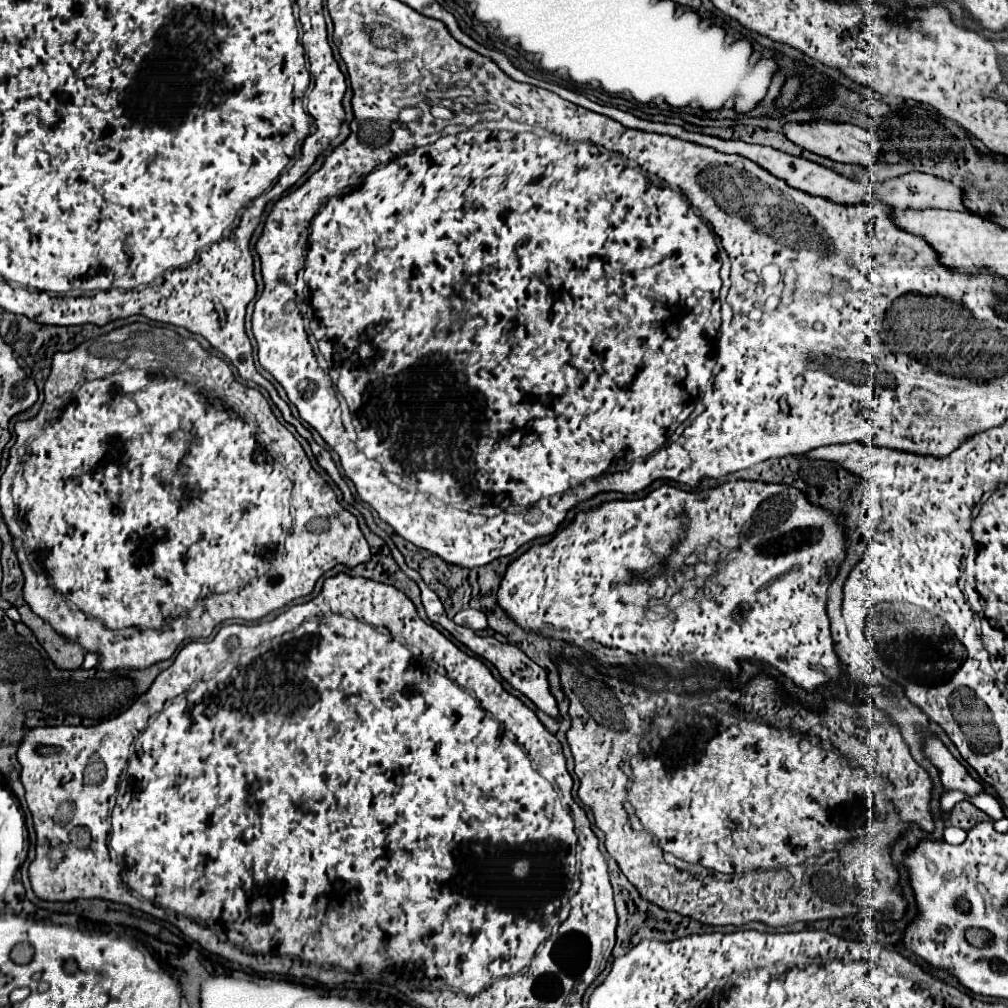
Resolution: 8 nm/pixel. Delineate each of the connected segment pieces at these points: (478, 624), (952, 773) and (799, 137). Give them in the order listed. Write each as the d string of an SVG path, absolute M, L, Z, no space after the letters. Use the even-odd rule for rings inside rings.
M463 609L463 611L459 611L459 613L453 617L453 621L455 621L457 625L469 627L469 629L473 629L473 631L481 631L481 629L487 627L487 615L485 615L483 611L479 611L479 609Z
M923 733L923 751L927 753L929 761L941 771L941 783L943 787L949 791L949 789L959 789L959 791L965 791L969 795L975 795L975 793L981 793L983 787L979 781L975 781L967 769L947 751L947 747L931 733Z
M819 121L819 123L809 123L809 125L787 123L785 137L811 153L817 153L837 163L849 163L849 165L873 167L879 163L881 153L883 153L883 143L873 133L855 125L847 125L847 123L833 123L833 121Z

